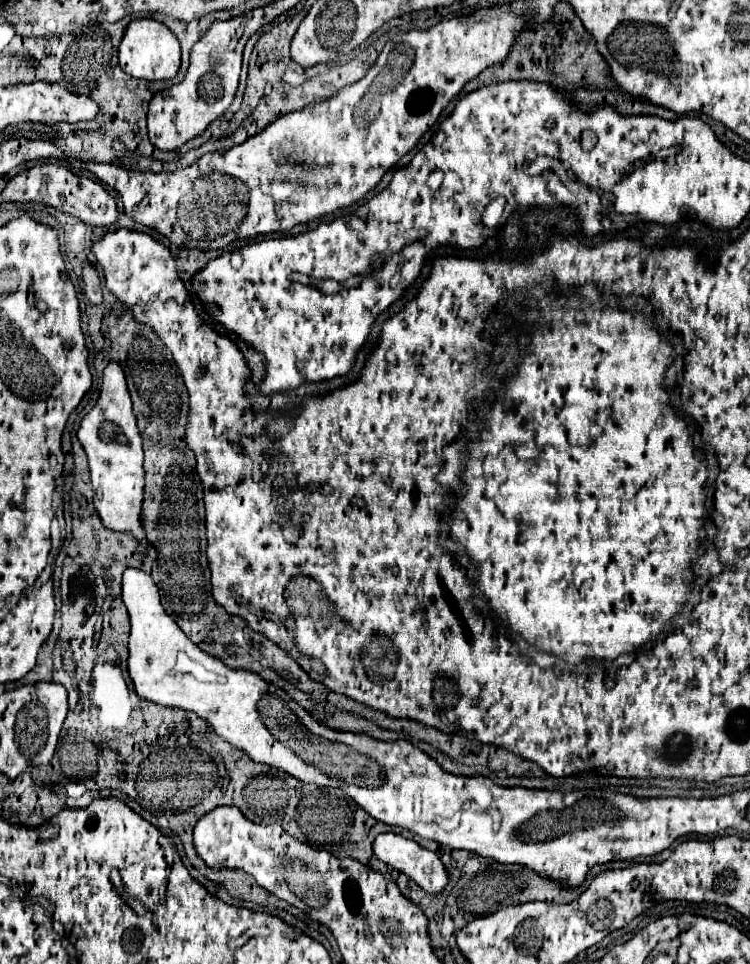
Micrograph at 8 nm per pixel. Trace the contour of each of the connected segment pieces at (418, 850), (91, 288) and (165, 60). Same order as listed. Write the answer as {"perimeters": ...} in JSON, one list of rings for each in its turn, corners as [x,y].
{"perimeters":[[[[399,834],[377,835],[373,841],[373,853],[395,871],[409,875],[427,893],[439,893],[449,883],[449,873],[433,851]]],[[[83,261],[83,285],[85,285],[85,295],[89,297],[91,303],[103,301],[101,277],[99,277],[95,265],[89,263],[89,261]]],[[[155,19],[131,21],[119,45],[119,65],[127,75],[135,79],[145,79],[145,81],[173,79],[181,67],[181,45],[177,37],[163,23]]]]}

